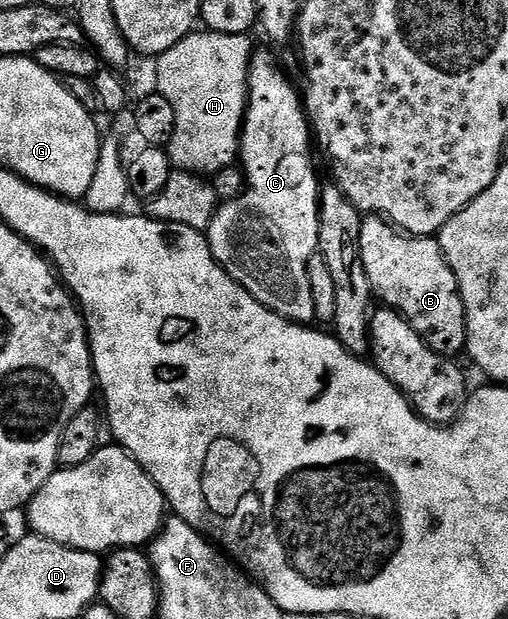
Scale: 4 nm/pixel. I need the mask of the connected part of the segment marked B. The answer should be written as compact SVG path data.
M365 216L361 219L359 248L373 293L385 301L382 303L388 309L402 314L417 335L442 358L453 358L465 350L467 320L463 296L436 237L415 238L380 216Z

